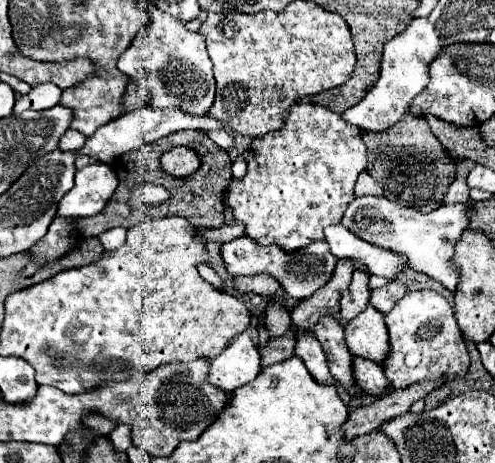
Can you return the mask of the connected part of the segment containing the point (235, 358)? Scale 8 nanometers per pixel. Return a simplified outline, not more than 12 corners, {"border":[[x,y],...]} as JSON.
{"border":[[241,333],[209,361],[209,383],[235,391],[259,371],[259,351]]}

